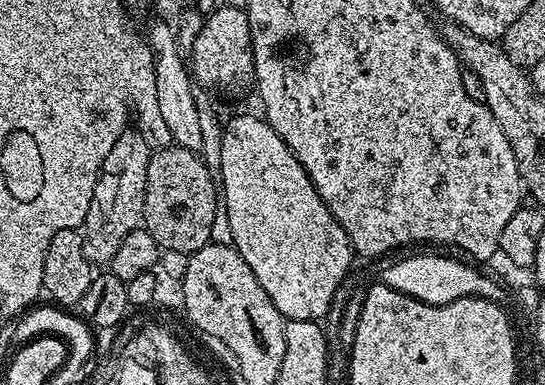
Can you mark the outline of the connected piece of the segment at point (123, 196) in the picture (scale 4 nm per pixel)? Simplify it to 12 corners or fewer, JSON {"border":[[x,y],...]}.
{"border":[[120,133],[97,173],[84,253],[105,265],[144,220],[150,142]]}

